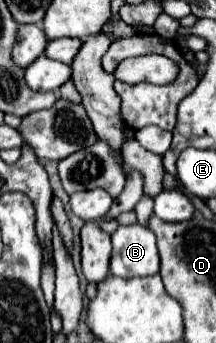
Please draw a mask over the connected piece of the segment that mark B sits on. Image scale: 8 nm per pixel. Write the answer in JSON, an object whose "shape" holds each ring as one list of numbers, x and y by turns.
{"shape":[[130,225,118,227,112,233,112,261,110,273,116,277,132,279,154,275,160,269,156,237,144,225]]}

